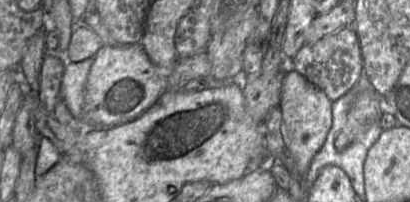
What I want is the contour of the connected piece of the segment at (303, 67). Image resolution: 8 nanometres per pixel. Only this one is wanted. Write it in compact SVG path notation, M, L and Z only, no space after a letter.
M345 26L313 44L305 44L290 60L290 67L321 89L333 102L351 91L361 77L363 59L357 31Z

